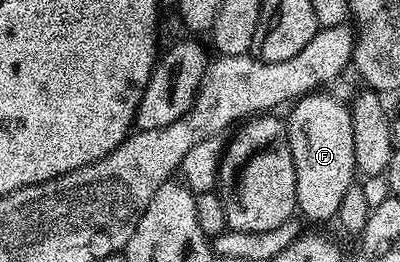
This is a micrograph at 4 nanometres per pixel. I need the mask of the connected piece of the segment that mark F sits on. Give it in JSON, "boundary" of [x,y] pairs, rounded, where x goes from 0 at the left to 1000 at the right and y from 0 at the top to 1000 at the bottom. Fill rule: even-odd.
{"boundary":[[[793,344],[750,370],[728,401],[730,431],[715,443],[725,603],[735,603],[735,664],[740,668],[740,786],[748,821],[763,844],[765,836],[828,844],[838,832],[865,725],[875,725],[875,710],[895,672],[885,618],[885,489],[873,408],[845,370],[818,366],[810,351],[818,347]]]}

